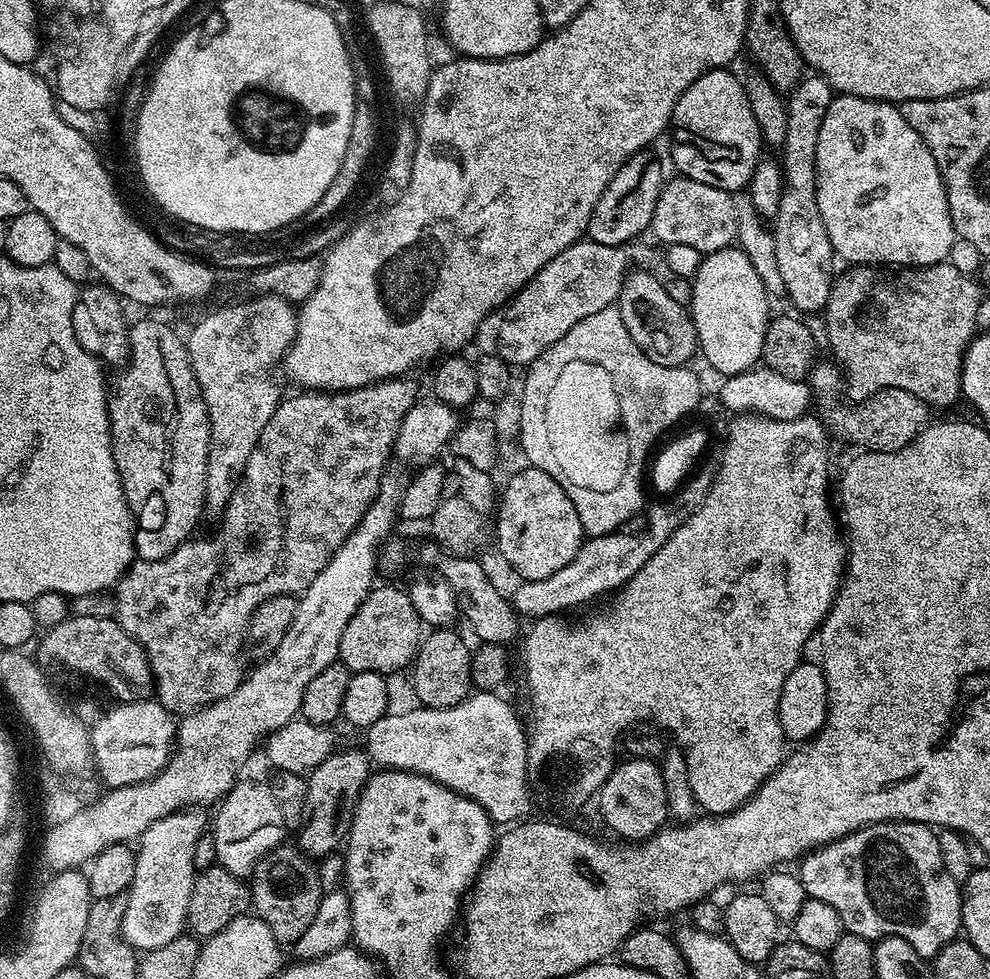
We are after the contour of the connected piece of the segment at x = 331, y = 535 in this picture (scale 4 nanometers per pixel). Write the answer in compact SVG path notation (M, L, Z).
M396 376L392 380L380 380L377 384L367 384L361 388L351 388L348 392L321 392L319 390L300 390L297 396L281 399L279 406L274 410L270 422L266 422L266 430L262 430L262 438L258 438L258 446L254 446L254 454L250 454L250 462L246 462L246 470L238 482L238 490L234 490L234 496L226 506L224 515L219 517L220 529L212 537L204 536L201 540L189 538L183 544L178 545L172 553L164 560L141 560L133 559L132 565L124 572L124 575L116 581L114 593L116 592L116 612L114 618L122 628L128 631L133 638L144 636L144 640L152 640L152 644L160 644L160 612L168 608L168 612L176 612L176 616L184 616L188 612L188 596L196 600L196 580L200 576L208 576L212 568L216 568L216 560L228 552L228 544L232 540L240 540L240 556L248 556L248 576L264 576L264 584L268 584L268 592L274 592L277 596L289 594L302 594L318 578L318 574L330 562L330 558L346 542L348 535L362 522L366 510L374 502L374 498L380 489L380 483L386 469L389 467L390 457L393 455L396 446L396 435L400 429L400 423L404 416L410 411L413 404L417 403L416 384L412 378Z

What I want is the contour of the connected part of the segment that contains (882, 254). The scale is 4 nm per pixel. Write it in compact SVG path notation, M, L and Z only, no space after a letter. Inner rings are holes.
M843 94L833 95L825 117L822 118L822 126L818 133L817 144L817 202L821 211L822 223L826 226L835 255L842 261L852 266L871 264L873 266L923 266L925 264L939 264L947 261L952 252L952 243L957 243L958 237L956 227L950 218L950 206L946 198L946 190L942 182L942 174L934 162L934 154L922 142L922 138L902 118L899 107L887 100L871 100L861 96L845 96Z

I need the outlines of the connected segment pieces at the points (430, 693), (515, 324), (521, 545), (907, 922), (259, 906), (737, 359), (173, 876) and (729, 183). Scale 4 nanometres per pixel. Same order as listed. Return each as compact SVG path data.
M437 628L428 633L421 639L415 661L410 668L412 688L420 699L417 701L425 708L458 706L458 702L465 700L474 691L471 680L473 649L468 648L467 642L452 628Z
M581 238L566 246L566 250L554 257L507 305L494 347L504 363L531 366L546 349L562 338L562 334L578 326L582 318L590 318L590 314L598 314L598 310L611 309L620 299L622 282L633 265L647 265L644 263L652 256L651 250L640 243L644 242L621 244L615 248Z
M524 466L509 478L505 488L503 485L494 516L494 540L495 536L505 562L520 575L521 581L550 578L578 554L586 539L578 510L574 510L566 490L550 474L531 466Z
M870 824L849 836L825 844L815 852L809 852L799 861L798 875L811 899L834 906L845 929L867 940L875 942L887 936L906 938L906 942L910 942L918 954L933 958L944 946L961 935L962 888L946 871L946 865L942 863L942 850L938 850L938 835L927 824Z
M285 842L271 848L254 866L250 877L252 908L255 915L260 916L266 926L270 926L274 938L281 945L295 945L296 940L310 930L314 914L318 914L322 887L316 864L317 861L307 856L295 843Z
M739 246L718 249L718 251L705 255L701 259L691 282L690 315L694 322L699 355L701 357L704 355L705 362L714 371L721 372L721 377L724 378L737 376L757 367L764 355L764 339L770 319L770 313L768 313L770 297L767 290L763 288L762 280L758 278L757 271L754 270L754 263L750 262L750 258Z
M200 806L172 812L166 818L158 818L138 838L134 882L126 893L128 905L120 927L120 935L133 950L141 953L158 950L158 946L174 942L185 931L190 890L194 890L198 875L194 846L205 836L210 824L204 812Z
M712 68L704 72L685 90L672 111L673 129L677 132L672 136L672 160L676 163L676 172L681 177L706 183L708 186L720 187L722 190L735 194L747 189L755 173L756 163L762 155L761 132L755 120L754 111L747 100L745 85L728 68Z

